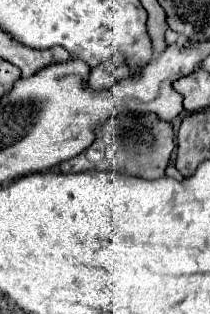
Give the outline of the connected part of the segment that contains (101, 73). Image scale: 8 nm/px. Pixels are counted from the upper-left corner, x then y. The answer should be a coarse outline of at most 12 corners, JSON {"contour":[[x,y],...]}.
{"contour":[[123,55],[91,69],[89,85],[95,91],[109,89],[131,75]]}

